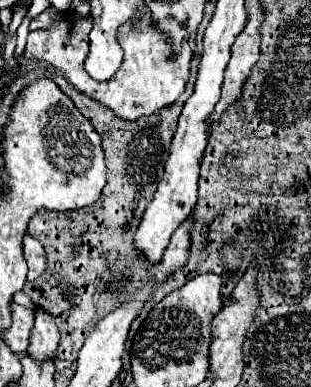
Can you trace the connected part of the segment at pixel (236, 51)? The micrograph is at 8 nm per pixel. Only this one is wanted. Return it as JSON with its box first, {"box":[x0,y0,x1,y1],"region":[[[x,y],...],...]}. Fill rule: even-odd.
{"box":[209,16,263,124],"region":[[[247,16],[247,24],[243,32],[237,36],[231,48],[231,60],[225,68],[225,80],[223,80],[223,92],[221,100],[215,106],[215,112],[209,116],[209,124],[217,122],[221,112],[235,102],[241,96],[241,86],[245,78],[249,76],[251,66],[259,60],[259,26],[261,26],[263,16]]]}

